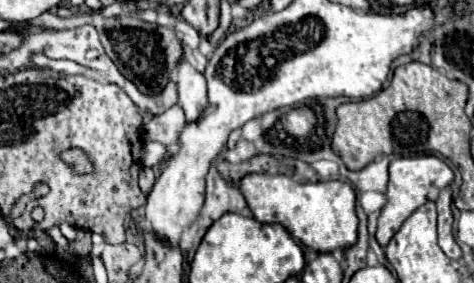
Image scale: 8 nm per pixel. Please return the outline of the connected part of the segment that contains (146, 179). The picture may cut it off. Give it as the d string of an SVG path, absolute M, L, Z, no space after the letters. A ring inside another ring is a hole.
M143 168L141 174L139 174L139 188L141 188L145 194L149 194L151 188L153 188L153 184L155 184L155 174L153 174L153 170L151 170L151 168Z

